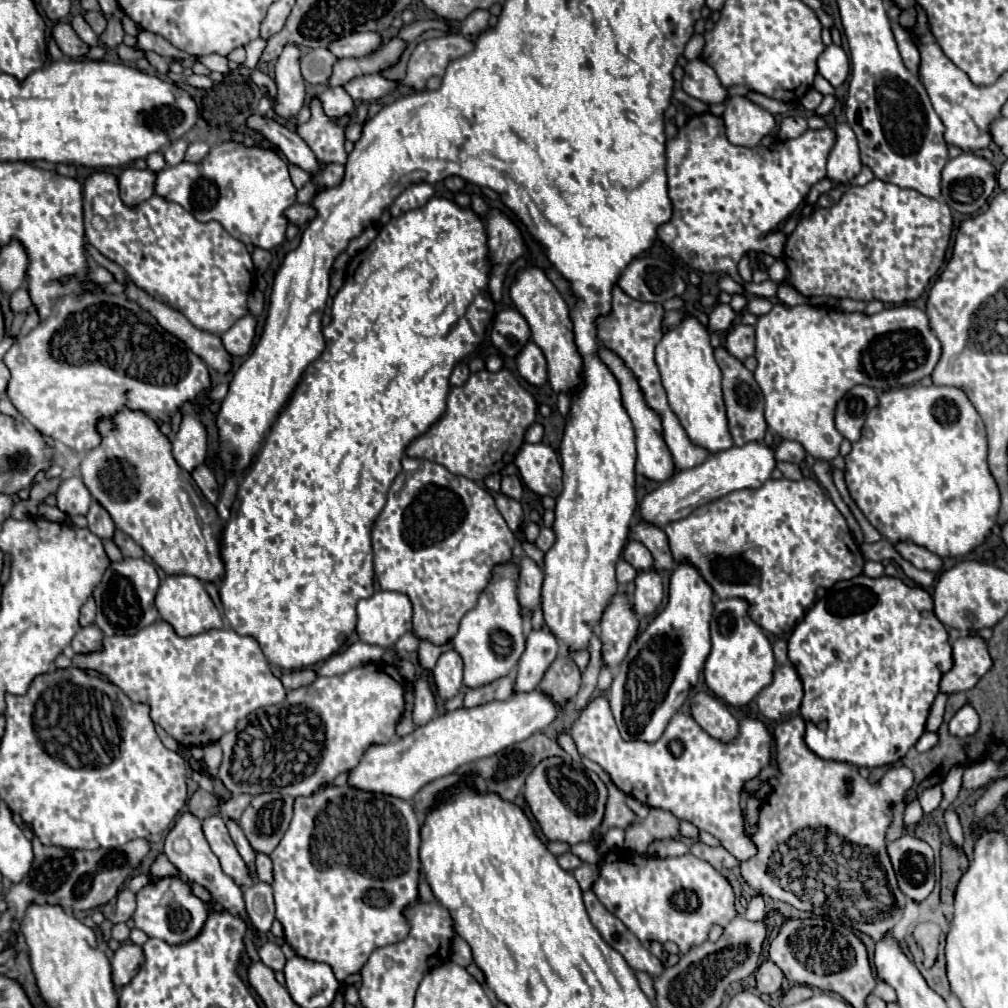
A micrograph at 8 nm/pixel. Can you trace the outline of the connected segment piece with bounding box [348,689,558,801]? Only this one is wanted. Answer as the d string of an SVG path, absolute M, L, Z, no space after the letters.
M538 689L530 693L516 693L504 703L492 701L474 709L456 709L438 715L406 737L398 737L386 745L374 745L374 749L368 749L366 757L362 757L362 761L350 771L348 785L410 801L426 783L524 741L532 733L546 729L556 717L558 707Z

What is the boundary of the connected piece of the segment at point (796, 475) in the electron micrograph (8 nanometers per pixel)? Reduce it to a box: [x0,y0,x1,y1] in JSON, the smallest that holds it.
[778,461,802,479]

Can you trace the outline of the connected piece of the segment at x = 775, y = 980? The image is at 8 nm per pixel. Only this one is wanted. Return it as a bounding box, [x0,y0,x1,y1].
[756,959,784,993]

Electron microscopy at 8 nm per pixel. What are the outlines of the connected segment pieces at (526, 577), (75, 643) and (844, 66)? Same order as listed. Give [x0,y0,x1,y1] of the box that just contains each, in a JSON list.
[[518,557,544,615],[72,625,102,655],[820,45,850,87]]

